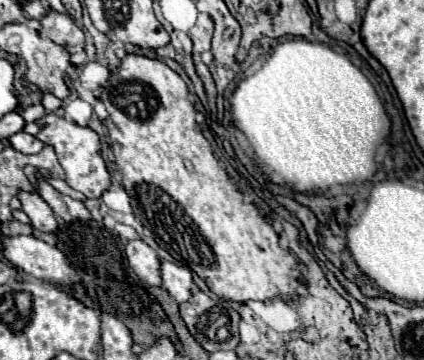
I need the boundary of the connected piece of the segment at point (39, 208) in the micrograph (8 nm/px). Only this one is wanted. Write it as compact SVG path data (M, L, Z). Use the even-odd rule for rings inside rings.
M20 193L18 199L22 201L22 211L30 217L32 227L44 233L56 233L58 221L48 207L48 203L38 193Z

